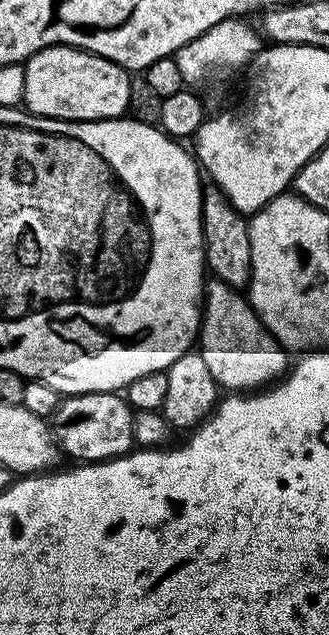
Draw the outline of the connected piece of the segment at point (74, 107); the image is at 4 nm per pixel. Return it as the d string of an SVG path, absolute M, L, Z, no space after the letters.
M57 46L54 48L43 48L42 51L36 52L24 64L24 73L26 74L26 90L24 91L23 107L31 112L33 116L45 116L55 120L114 120L125 115L128 108L128 99L132 96L132 84L128 81L129 73L123 68L119 68L114 62L106 58L96 56L93 52L83 52L81 48L65 48Z

